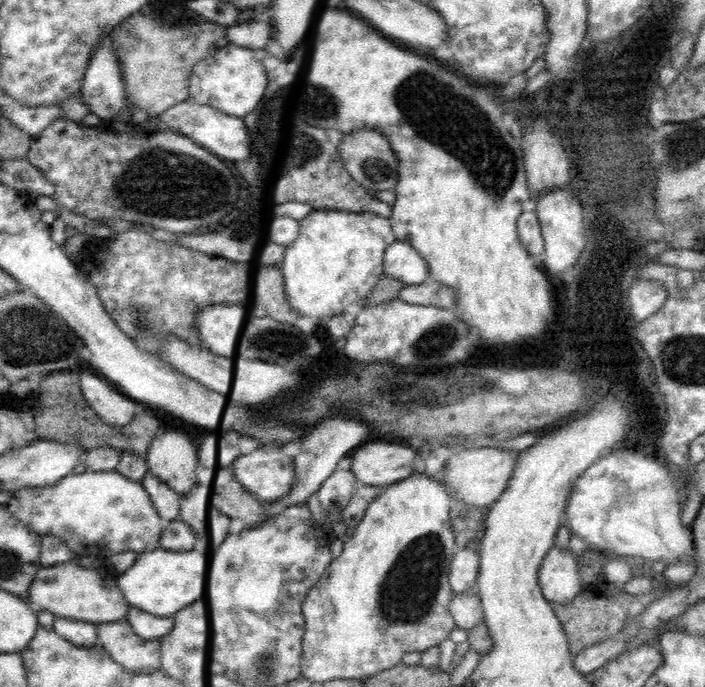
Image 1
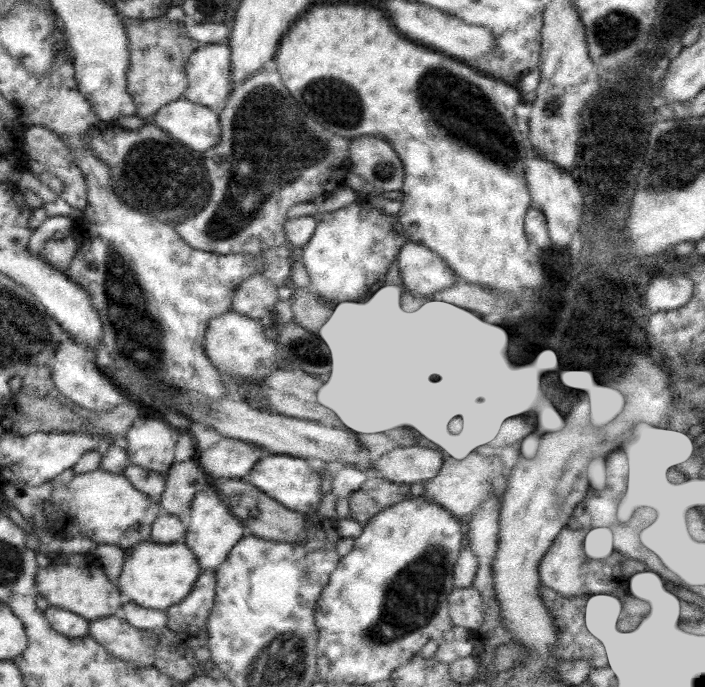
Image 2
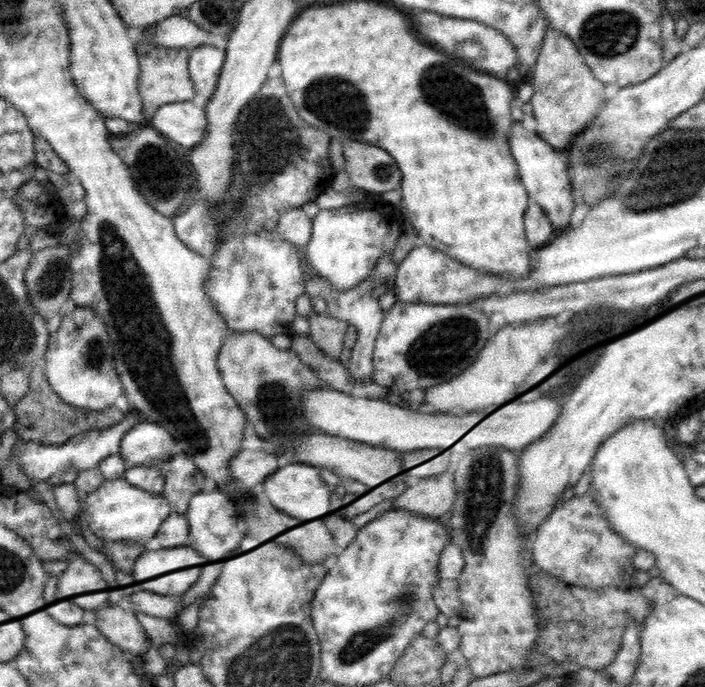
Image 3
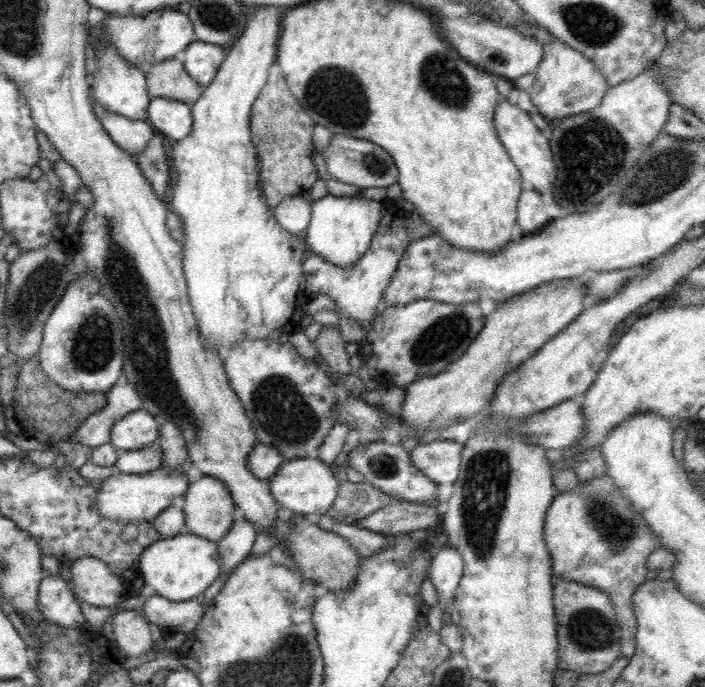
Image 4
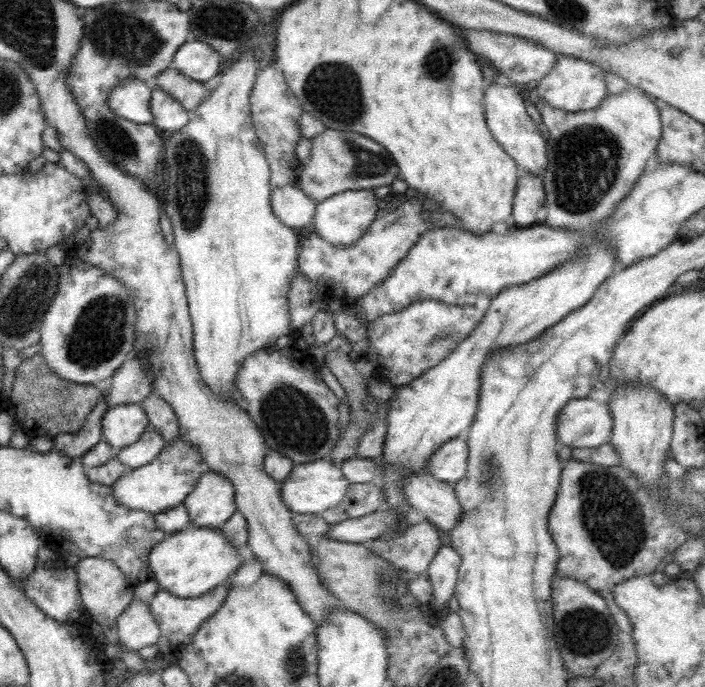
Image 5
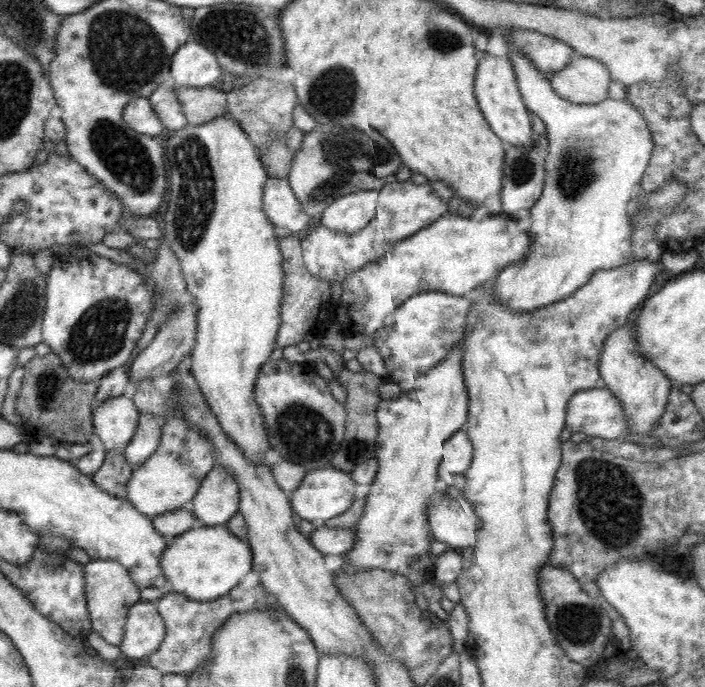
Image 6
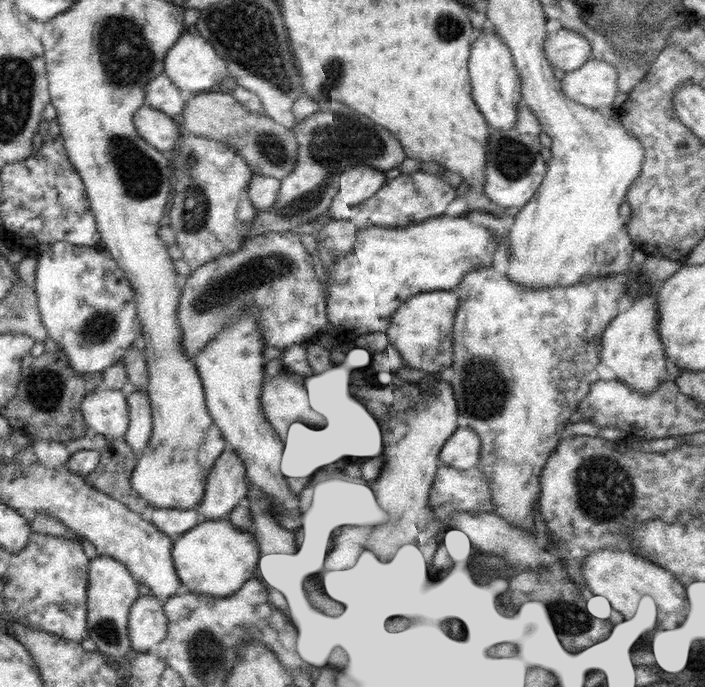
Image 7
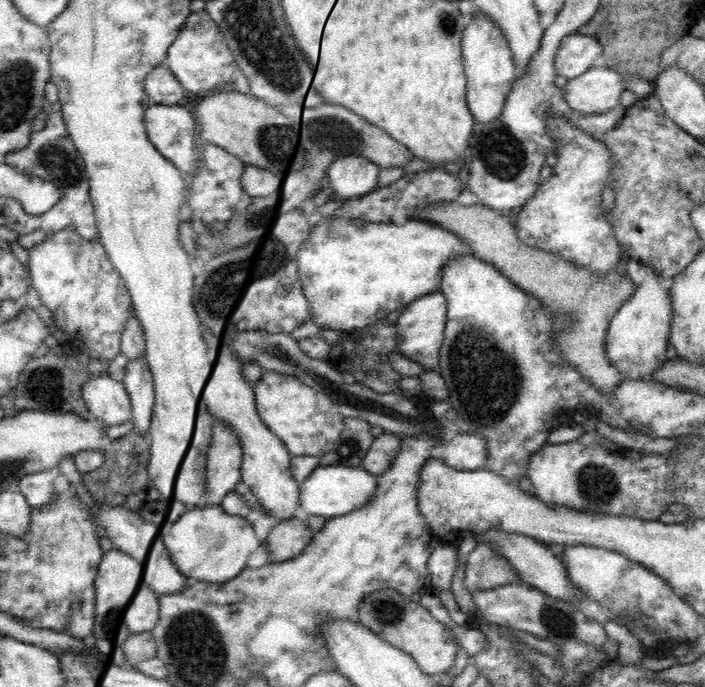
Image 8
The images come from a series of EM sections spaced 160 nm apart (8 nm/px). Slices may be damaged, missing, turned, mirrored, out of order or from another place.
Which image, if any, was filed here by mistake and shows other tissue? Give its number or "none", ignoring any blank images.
none

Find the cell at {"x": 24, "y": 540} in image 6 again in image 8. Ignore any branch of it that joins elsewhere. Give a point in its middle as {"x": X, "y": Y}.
{"x": 9, "y": 514}

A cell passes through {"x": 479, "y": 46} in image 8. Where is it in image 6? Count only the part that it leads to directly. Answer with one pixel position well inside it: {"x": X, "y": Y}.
{"x": 495, "y": 87}

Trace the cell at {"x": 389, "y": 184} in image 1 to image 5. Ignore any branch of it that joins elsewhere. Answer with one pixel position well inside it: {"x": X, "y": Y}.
{"x": 339, "y": 160}

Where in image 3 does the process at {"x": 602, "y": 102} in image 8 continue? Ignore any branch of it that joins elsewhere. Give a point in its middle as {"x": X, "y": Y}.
{"x": 566, "y": 95}

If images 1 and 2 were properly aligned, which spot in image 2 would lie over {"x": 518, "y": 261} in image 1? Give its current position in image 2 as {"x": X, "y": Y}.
{"x": 526, "y": 262}

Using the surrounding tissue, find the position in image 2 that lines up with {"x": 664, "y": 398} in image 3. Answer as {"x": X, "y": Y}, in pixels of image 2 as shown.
{"x": 668, "y": 407}

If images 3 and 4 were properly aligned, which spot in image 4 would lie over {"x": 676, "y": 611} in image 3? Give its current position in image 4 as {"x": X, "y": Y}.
{"x": 678, "y": 616}

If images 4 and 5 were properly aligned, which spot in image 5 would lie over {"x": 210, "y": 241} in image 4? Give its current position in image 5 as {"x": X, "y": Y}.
{"x": 210, "y": 241}

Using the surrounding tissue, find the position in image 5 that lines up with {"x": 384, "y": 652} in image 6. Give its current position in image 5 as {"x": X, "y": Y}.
{"x": 383, "y": 646}

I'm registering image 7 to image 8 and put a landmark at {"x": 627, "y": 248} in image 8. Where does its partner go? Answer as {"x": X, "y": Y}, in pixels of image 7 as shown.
{"x": 630, "y": 243}

